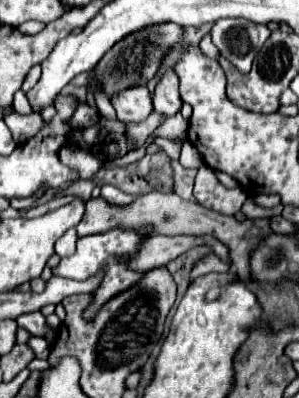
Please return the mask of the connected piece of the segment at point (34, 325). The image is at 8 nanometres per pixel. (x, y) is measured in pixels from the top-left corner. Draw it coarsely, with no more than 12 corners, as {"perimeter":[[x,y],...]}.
{"perimeter":[[40,312],[22,314],[18,326],[32,336],[42,336],[48,342],[56,338],[56,330],[46,324]]}

